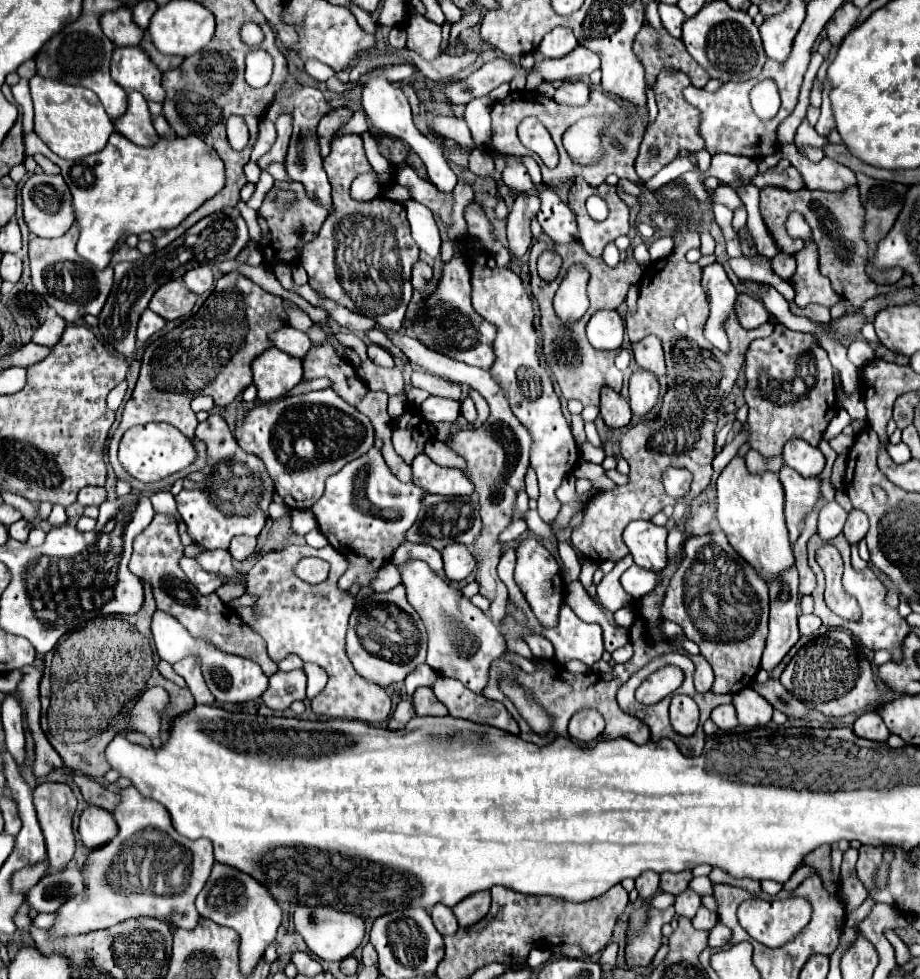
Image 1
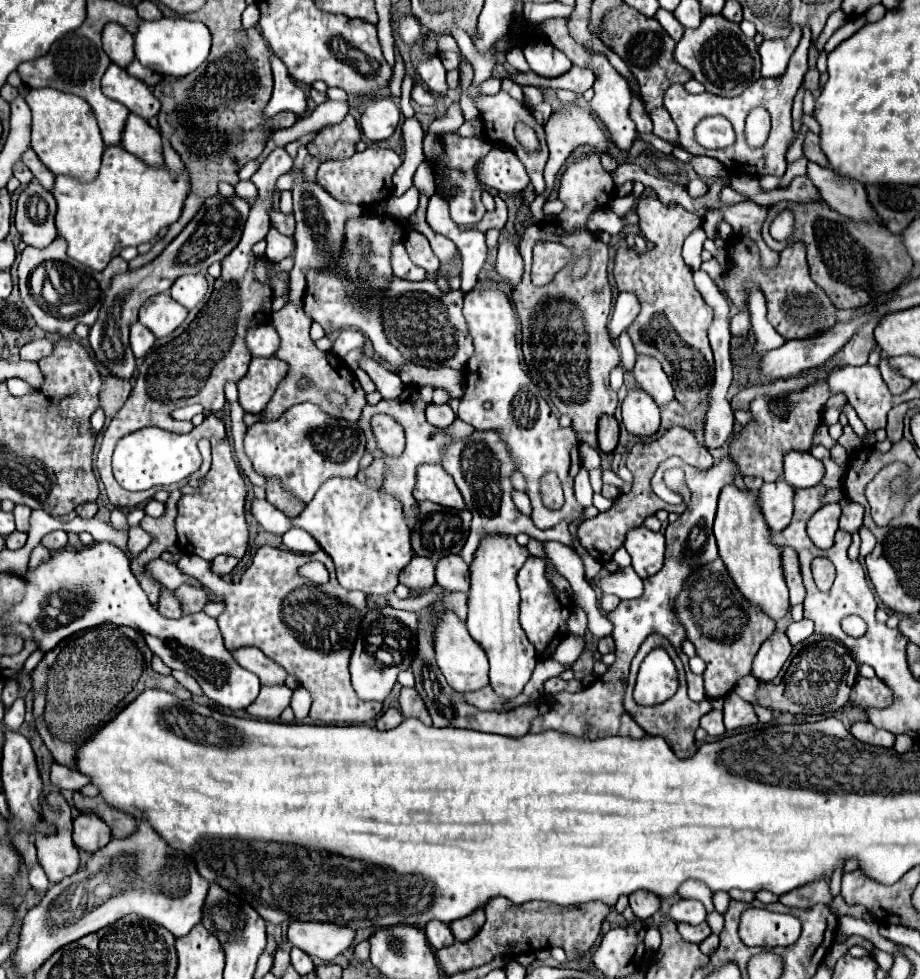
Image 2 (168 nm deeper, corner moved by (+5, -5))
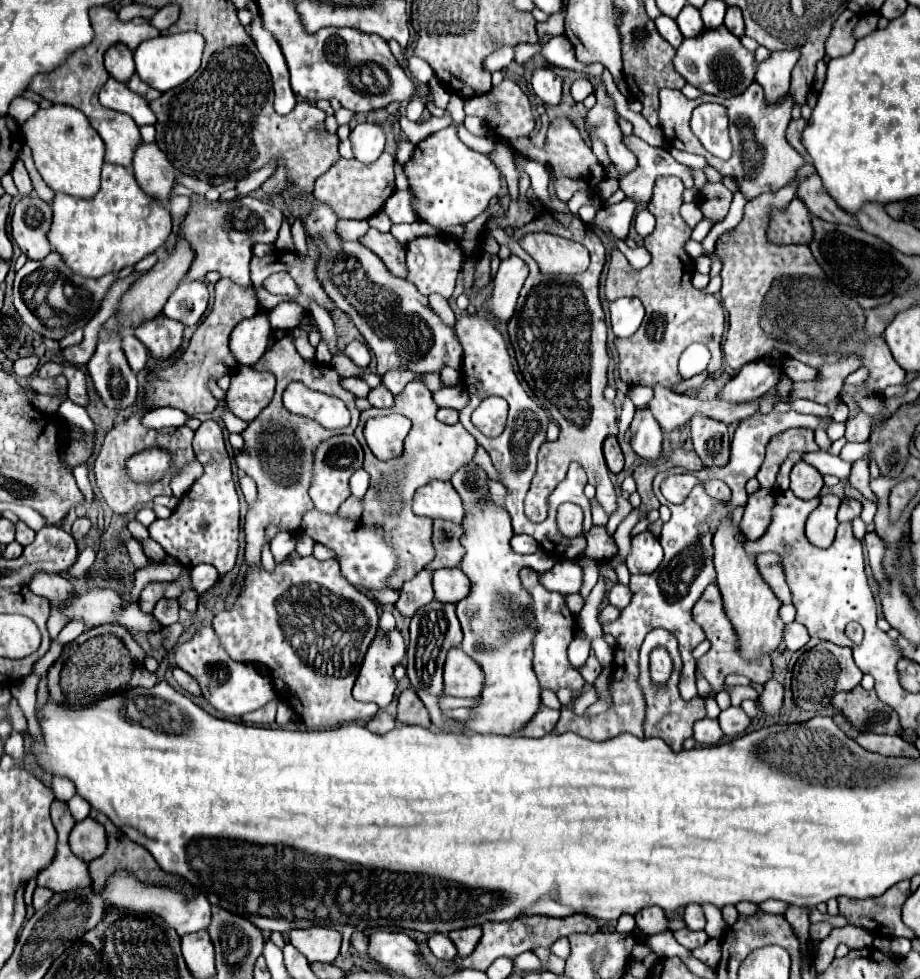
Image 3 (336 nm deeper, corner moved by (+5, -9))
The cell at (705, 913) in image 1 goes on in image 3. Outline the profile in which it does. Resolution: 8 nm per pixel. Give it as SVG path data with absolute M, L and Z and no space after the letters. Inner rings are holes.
M682 928L682 930L676 930L674 936L676 936L676 940L678 940L684 948L688 948L688 950L694 950L694 948L698 948L698 946L704 946L704 944L708 942L708 934L706 934L704 930L694 932L694 930L690 930L690 928Z

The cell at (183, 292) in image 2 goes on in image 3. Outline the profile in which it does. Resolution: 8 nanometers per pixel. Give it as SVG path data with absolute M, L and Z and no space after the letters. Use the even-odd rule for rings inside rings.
M182 280L178 288L170 294L162 314L182 322L184 326L194 326L200 322L208 306L208 288L202 280Z

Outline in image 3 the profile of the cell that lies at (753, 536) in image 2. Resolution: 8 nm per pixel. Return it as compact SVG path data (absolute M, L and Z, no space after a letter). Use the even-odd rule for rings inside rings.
M730 516L722 518L720 526L714 532L714 568L718 574L718 588L724 596L724 608L740 636L740 654L744 654L746 660L754 660L762 654L772 654L778 648L784 632L784 622L778 614L782 602L762 578L756 558L746 554L744 540L746 538L742 536L740 526L736 526Z

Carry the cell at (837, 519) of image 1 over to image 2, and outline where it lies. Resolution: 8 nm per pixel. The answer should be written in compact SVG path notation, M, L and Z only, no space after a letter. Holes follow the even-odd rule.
M836 502L832 504L824 504L818 512L814 512L814 516L808 520L808 536L812 538L812 542L826 550L834 544L834 534L838 530L838 518L840 518L840 506Z

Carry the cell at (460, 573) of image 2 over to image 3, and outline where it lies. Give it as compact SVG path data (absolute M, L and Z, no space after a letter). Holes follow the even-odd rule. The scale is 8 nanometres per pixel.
M460 568L434 570L434 592L440 602L458 602L470 592L470 580Z

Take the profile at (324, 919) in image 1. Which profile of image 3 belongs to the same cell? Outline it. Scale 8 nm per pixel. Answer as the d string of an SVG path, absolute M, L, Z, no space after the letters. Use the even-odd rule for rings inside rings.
M312 926L308 930L292 930L290 944L302 952L308 962L334 962L340 952L342 934L334 928Z

